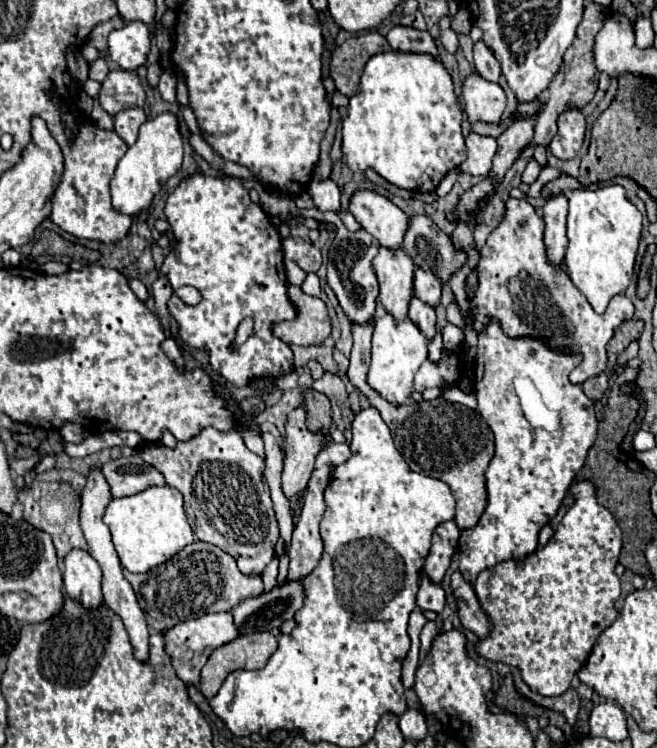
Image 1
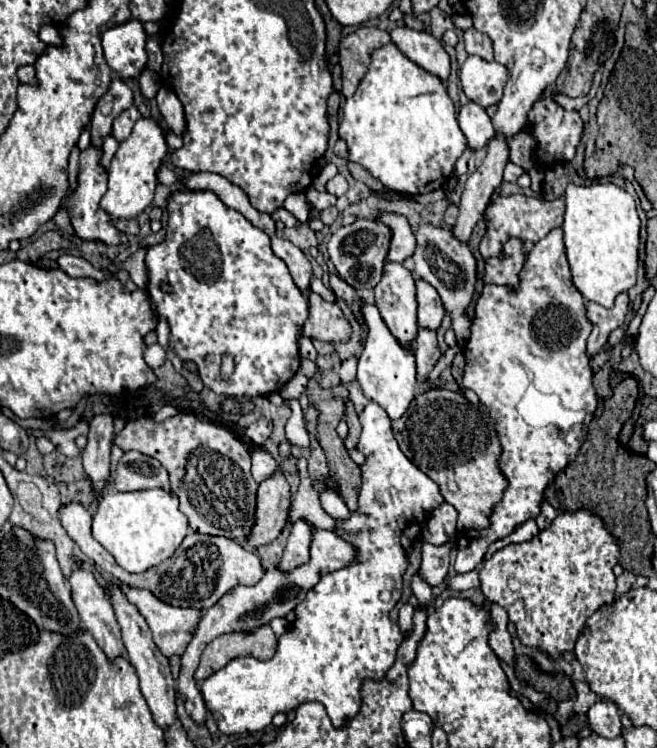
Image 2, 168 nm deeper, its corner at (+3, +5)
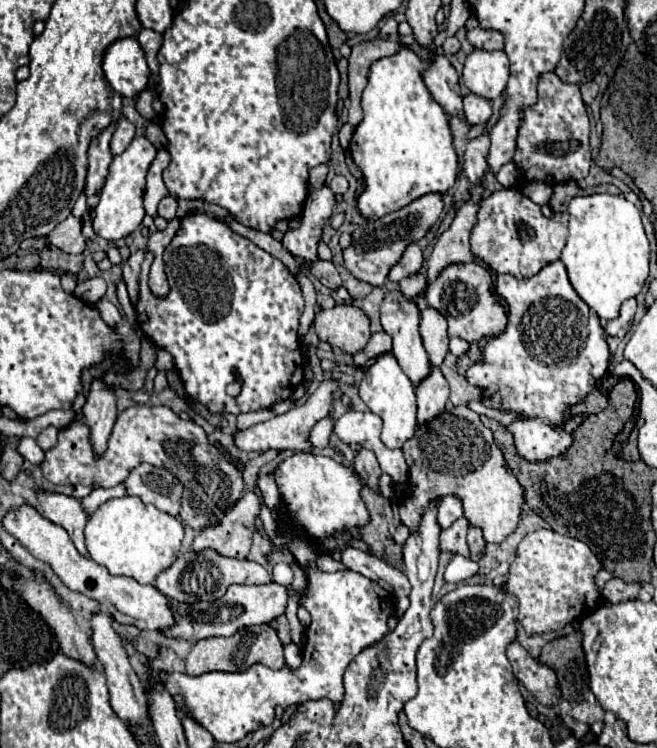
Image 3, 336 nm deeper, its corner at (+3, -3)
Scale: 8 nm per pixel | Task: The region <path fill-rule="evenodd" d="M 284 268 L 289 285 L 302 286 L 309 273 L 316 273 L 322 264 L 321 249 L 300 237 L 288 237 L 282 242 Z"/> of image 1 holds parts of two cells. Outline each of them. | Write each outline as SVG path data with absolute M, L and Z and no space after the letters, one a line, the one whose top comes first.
M288 237L282 242L285 260L295 261L306 273L316 273L322 264L321 249L300 237Z
M285 260L284 268L289 285L302 286L308 273L295 263L295 261Z

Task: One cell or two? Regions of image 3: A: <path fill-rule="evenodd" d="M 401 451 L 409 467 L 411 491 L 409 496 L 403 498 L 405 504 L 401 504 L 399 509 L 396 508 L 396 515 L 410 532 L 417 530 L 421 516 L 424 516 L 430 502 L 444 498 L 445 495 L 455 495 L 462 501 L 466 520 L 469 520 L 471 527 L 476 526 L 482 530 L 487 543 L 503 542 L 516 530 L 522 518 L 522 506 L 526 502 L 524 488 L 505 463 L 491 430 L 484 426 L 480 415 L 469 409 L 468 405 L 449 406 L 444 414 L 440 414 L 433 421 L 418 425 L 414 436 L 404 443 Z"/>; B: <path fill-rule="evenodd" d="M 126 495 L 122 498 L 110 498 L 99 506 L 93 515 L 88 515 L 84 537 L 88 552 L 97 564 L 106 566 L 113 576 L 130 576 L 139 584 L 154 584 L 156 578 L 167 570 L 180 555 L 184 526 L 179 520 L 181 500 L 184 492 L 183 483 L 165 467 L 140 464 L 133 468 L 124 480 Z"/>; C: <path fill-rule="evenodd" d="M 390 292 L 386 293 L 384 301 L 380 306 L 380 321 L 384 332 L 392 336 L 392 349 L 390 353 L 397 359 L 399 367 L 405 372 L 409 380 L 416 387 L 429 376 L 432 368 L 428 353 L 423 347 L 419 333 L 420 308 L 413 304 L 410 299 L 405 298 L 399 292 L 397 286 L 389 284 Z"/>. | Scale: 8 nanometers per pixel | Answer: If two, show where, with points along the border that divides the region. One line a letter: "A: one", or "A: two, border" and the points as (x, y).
A: one
B: two, border (126, 495), (136, 495), (145, 503), (152, 503), (178, 518)
C: one

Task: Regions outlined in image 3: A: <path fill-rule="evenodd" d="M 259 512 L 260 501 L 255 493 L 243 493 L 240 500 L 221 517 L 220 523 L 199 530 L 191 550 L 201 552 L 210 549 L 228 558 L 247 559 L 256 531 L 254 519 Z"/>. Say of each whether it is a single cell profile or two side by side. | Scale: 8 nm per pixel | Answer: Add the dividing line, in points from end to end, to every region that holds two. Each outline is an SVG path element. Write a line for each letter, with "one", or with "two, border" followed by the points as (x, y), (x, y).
A: one

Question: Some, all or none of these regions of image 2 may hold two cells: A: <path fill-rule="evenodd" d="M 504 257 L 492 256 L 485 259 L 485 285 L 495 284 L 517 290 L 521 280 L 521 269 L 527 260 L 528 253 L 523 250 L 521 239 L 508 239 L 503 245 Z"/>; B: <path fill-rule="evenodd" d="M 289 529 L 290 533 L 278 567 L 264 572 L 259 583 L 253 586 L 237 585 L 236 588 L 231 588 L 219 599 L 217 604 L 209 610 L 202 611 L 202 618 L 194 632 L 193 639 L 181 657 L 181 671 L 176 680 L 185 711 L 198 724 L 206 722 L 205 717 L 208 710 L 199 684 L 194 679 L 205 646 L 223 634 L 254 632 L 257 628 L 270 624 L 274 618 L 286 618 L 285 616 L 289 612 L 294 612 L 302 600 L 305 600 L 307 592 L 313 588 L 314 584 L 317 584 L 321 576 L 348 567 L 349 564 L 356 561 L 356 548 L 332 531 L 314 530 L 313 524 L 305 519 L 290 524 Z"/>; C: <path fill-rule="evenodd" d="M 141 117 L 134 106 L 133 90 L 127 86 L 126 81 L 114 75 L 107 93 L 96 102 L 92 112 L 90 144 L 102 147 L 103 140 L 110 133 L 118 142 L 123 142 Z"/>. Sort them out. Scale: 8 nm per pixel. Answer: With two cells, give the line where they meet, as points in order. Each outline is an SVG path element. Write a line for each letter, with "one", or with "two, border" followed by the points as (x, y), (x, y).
A: one
B: two, border (315, 530), (309, 544), (308, 560), (305, 563), (289, 571), (277, 567)
C: two, border (133, 105), (123, 110), (111, 122), (112, 132)

